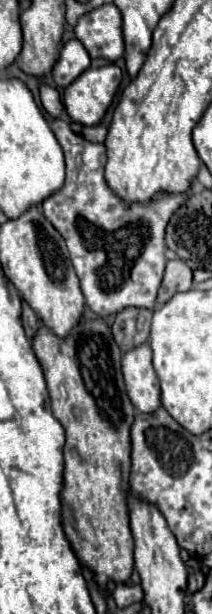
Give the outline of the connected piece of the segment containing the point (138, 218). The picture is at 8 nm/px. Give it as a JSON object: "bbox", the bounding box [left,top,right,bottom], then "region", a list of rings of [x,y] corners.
{"bbox":[42,119,188,317],"region":[[[54,119],[50,129],[64,149],[66,181],[62,189],[42,201],[42,209],[68,245],[88,307],[100,317],[114,315],[130,305],[154,309],[166,267],[166,225],[174,211],[188,199],[188,193],[160,191],[150,201],[126,203],[104,179],[106,147],[102,143],[92,143],[76,135],[62,119]]]}

